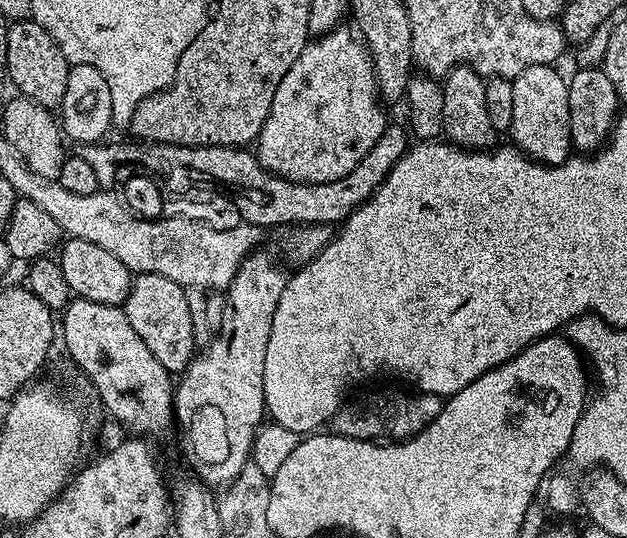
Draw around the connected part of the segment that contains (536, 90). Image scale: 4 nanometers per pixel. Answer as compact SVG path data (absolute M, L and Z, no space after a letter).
M534 65L513 79L513 121L509 130L514 148L542 165L562 165L572 156L569 127L568 78L550 65Z

